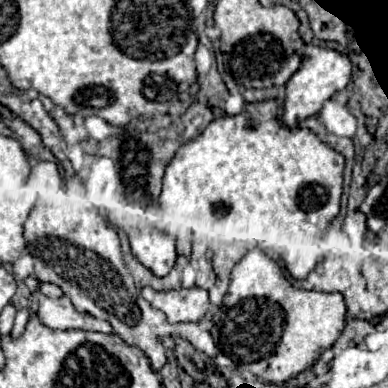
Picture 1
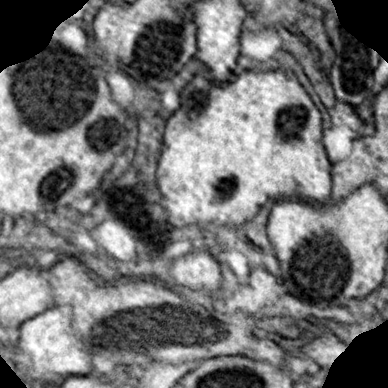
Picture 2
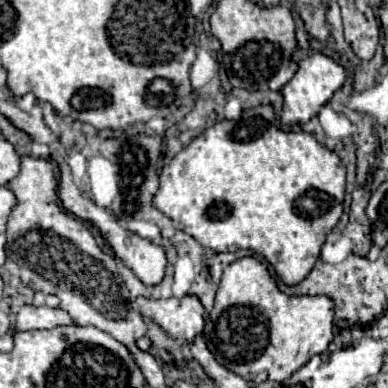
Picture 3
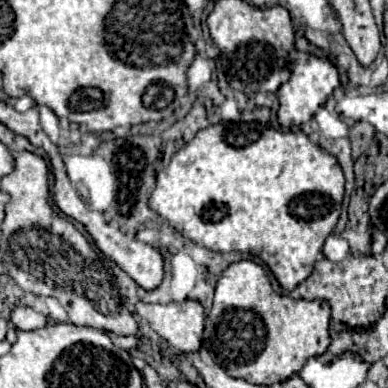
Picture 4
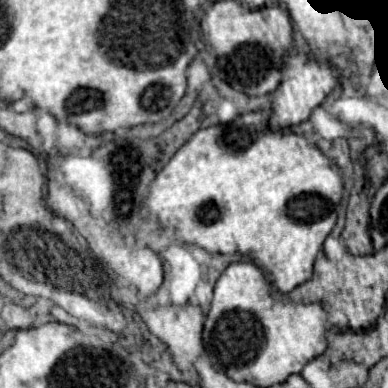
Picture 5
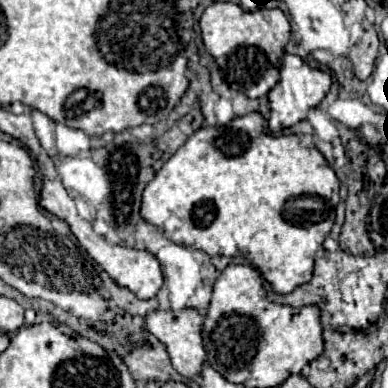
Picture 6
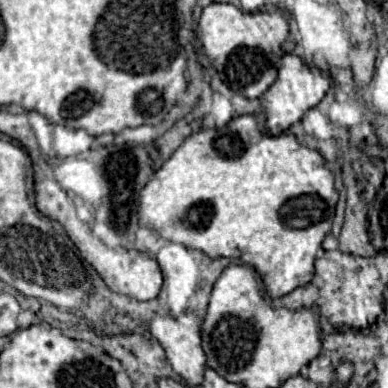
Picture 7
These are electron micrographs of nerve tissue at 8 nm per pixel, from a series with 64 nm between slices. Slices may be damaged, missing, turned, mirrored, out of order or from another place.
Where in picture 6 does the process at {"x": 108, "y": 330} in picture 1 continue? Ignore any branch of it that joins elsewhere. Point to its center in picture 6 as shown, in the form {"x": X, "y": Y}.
{"x": 5, "y": 313}

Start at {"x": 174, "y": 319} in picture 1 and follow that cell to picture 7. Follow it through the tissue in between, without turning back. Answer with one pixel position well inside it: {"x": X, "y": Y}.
{"x": 180, "y": 336}

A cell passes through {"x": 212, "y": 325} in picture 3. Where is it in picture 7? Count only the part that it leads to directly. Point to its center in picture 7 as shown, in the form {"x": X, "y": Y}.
{"x": 248, "y": 343}

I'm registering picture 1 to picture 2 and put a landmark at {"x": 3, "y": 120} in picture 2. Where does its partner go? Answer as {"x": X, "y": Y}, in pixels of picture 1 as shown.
{"x": 89, "y": 14}

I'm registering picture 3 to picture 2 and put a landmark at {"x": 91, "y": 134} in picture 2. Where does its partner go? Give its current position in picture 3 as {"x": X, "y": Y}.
{"x": 153, "y": 82}

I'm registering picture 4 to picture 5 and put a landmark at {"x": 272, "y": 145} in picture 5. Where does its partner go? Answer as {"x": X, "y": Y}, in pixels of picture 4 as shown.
{"x": 272, "y": 145}

